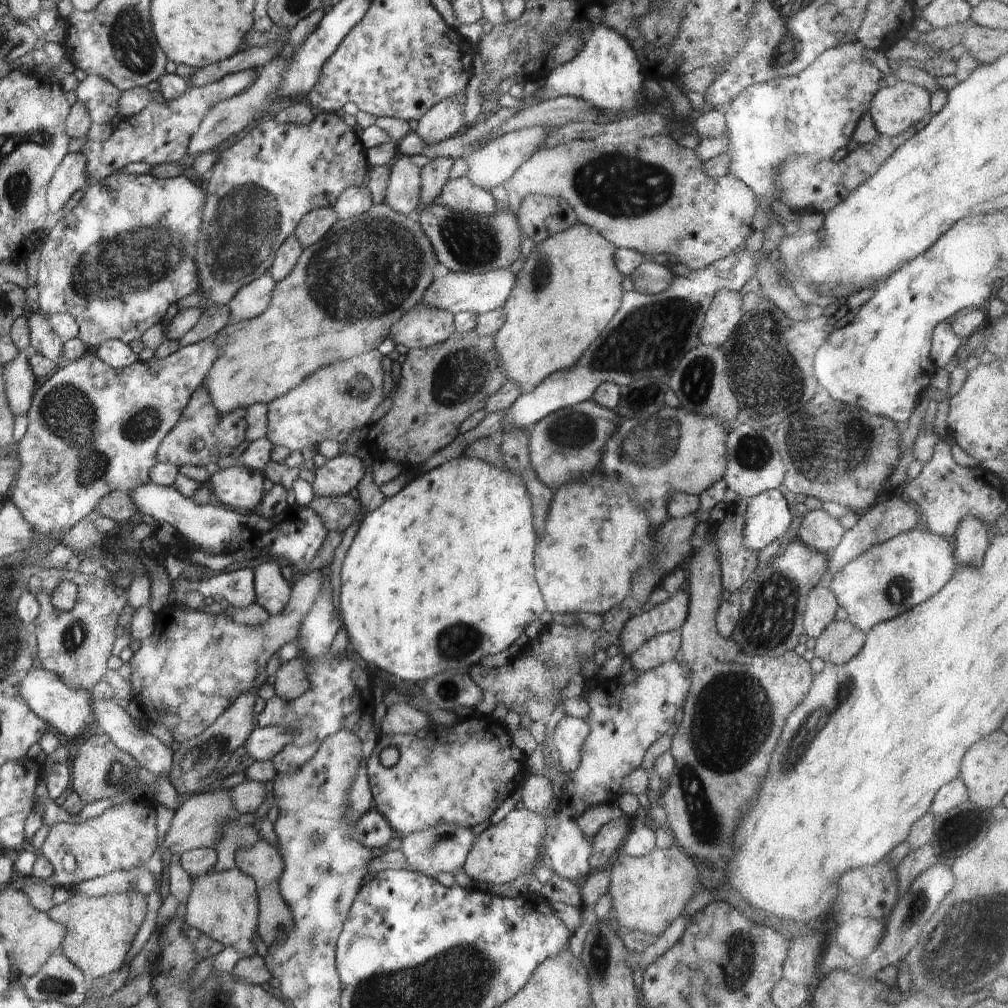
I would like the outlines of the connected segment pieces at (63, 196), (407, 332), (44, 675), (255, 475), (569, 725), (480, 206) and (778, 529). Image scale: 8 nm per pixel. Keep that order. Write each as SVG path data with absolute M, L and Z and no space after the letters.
M69 152L54 172L48 187L48 207L50 212L60 213L64 205L79 190L90 188L93 184L89 172L86 172L86 159L82 152Z
M421 299L394 326L390 326L385 339L408 349L441 345L455 332L454 316L450 310L424 306Z
M30 668L22 678L20 694L26 700L26 704L29 704L30 709L36 712L41 720L48 722L50 727L63 738L63 741L71 743L77 741L78 738L85 740L88 738L88 732L92 732L90 726L94 722L94 716L90 706L89 690L82 692L82 688L70 688L54 673L45 669Z
M230 466L218 470L207 484L214 502L238 508L238 510L258 509L264 496L264 472L250 472L240 466Z
M564 716L554 730L552 747L556 750L560 768L565 773L574 772L579 766L580 750L590 734L588 724L580 718Z
M466 175L450 179L438 199L439 203L456 212L494 216L498 210L491 192L472 184Z
M778 489L749 499L744 516L742 544L757 553L784 536L793 521L789 504Z

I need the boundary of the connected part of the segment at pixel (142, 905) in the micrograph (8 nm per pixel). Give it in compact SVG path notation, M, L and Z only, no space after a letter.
M74 888L70 890L70 898L64 904L50 908L50 917L68 930L66 948L62 950L62 954L84 971L88 982L106 977L122 968L145 919L146 897L141 892L132 891L104 894L96 898Z

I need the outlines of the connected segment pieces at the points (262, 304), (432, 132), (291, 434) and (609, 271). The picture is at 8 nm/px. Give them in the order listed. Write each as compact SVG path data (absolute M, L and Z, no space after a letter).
M266 273L240 288L228 305L232 320L251 320L266 312L276 284Z
M442 100L418 120L416 134L426 140L426 144L436 144L446 138L457 136L465 129L463 111L465 105L456 100Z
M373 349L347 360L338 360L304 378L297 388L267 404L267 434L272 445L290 450L318 448L324 440L342 444L354 432L369 426L372 412L385 400L383 355Z
M580 222L550 236L544 242L536 243L530 256L525 258L522 270L516 275L514 288L504 304L506 320L494 335L494 346L506 372L506 380L520 384L520 388L527 391L541 384L554 372L573 368L582 358L586 348L602 334L620 308L624 294L623 276L614 264L614 254L616 247L590 226Z

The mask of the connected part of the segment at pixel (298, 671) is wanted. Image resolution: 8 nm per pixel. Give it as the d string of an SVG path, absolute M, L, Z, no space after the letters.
M300 655L282 664L275 676L274 689L276 690L276 696L280 696L284 700L299 698L310 686L308 674L306 674L306 662Z

